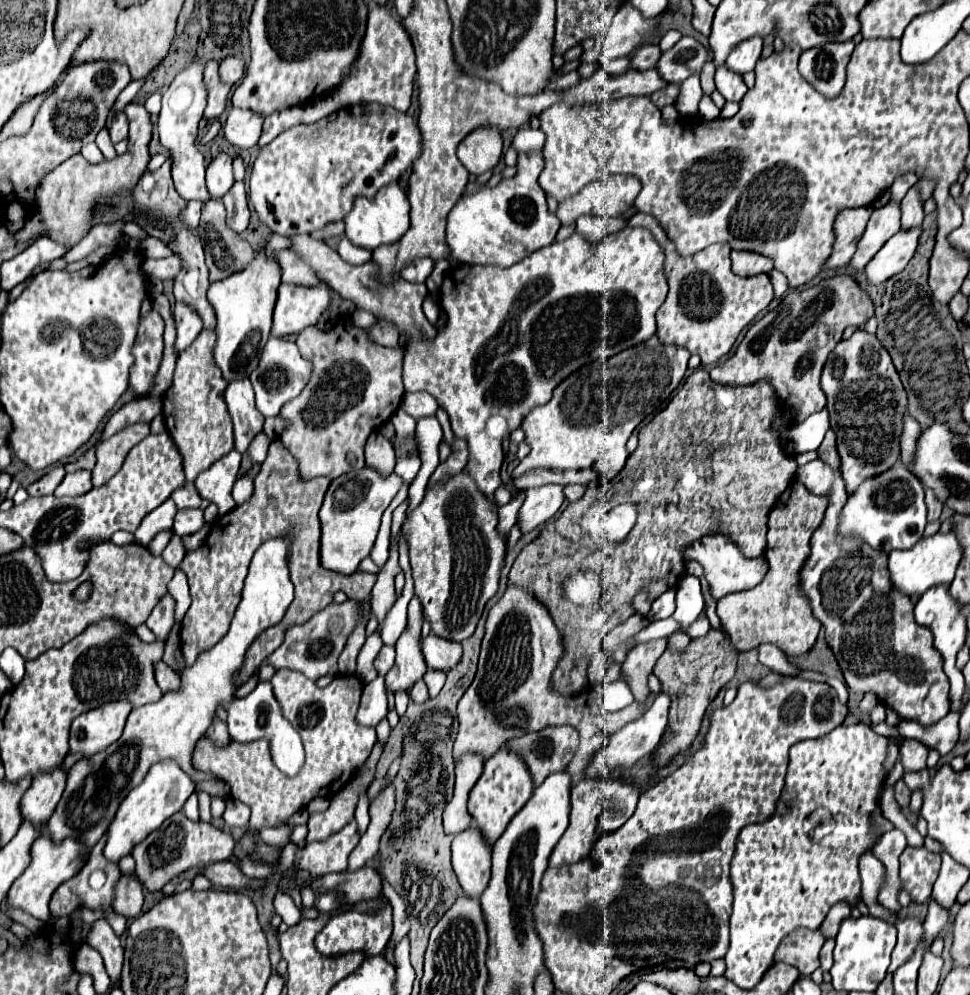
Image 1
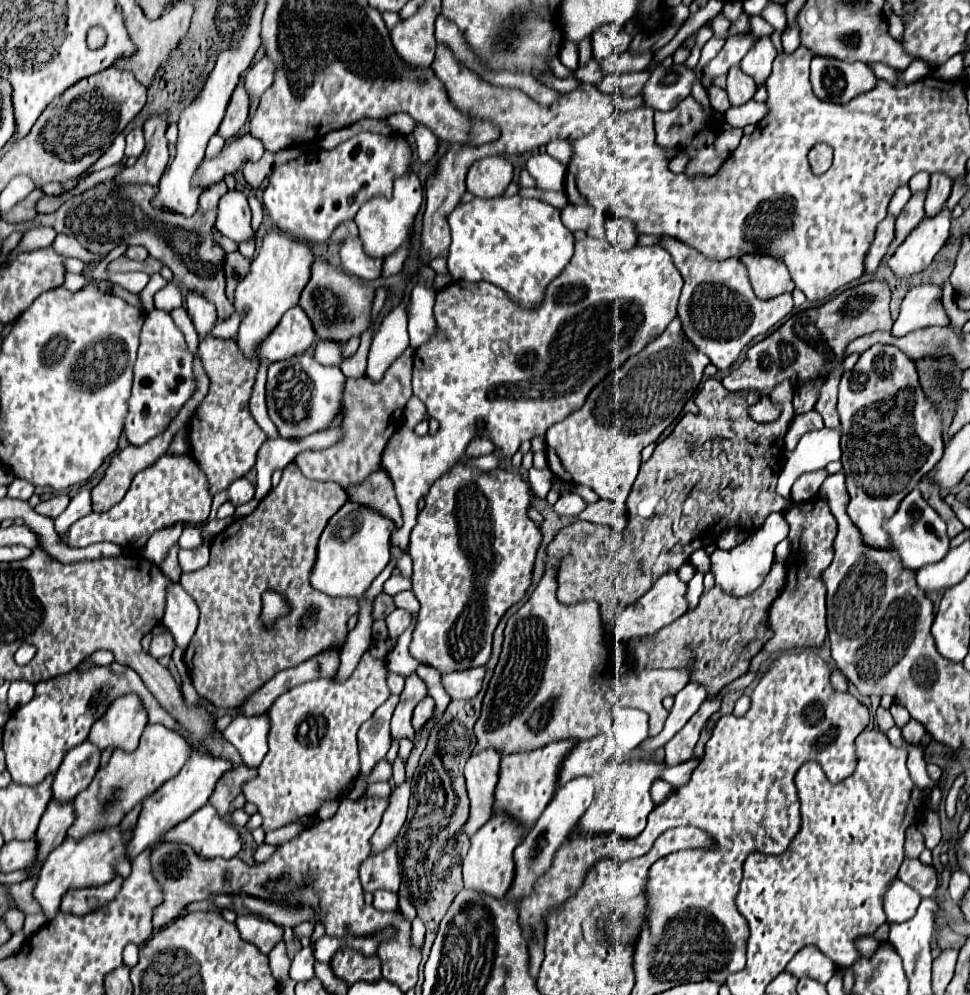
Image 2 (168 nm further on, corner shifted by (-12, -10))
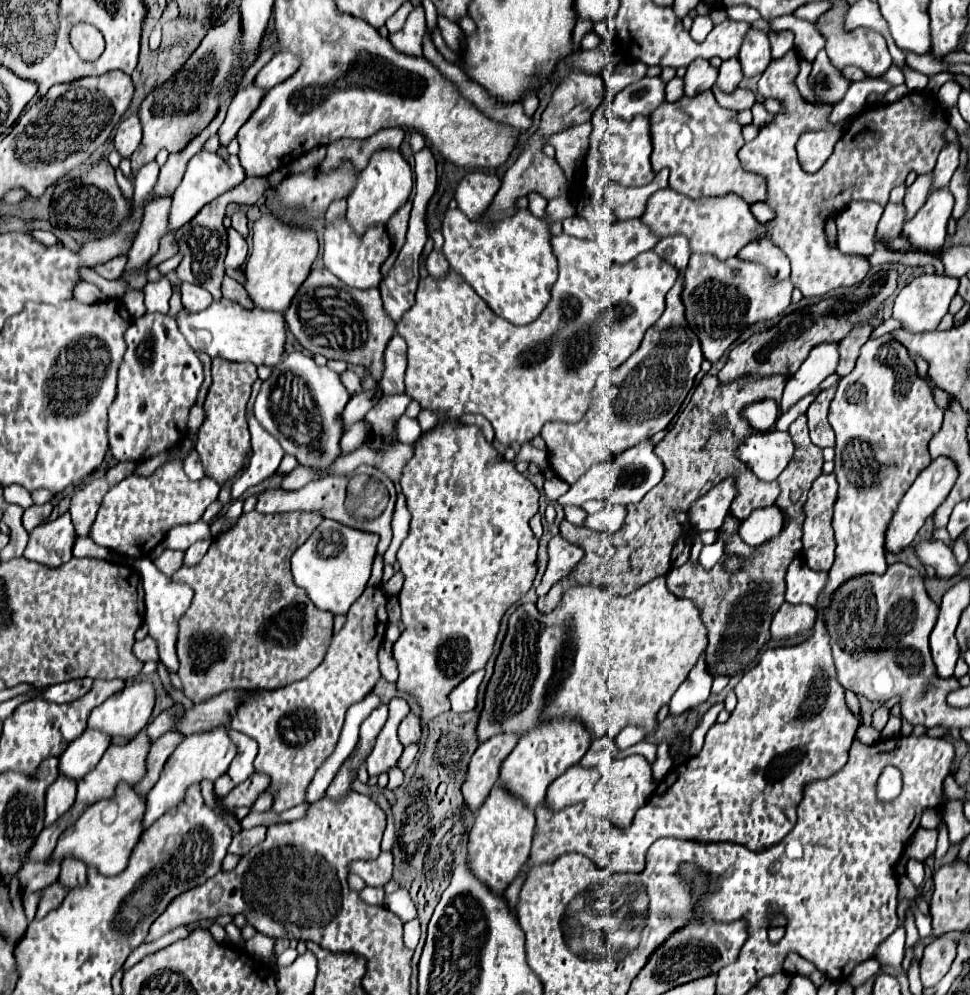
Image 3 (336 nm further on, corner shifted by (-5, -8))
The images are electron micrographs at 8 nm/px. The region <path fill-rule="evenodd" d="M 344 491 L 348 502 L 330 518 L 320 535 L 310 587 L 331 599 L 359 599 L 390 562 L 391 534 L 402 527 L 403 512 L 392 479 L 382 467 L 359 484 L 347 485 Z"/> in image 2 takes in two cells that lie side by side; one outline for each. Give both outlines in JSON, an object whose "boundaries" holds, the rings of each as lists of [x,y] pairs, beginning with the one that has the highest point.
{"boundaries":[[[[382,467],[371,472],[359,484],[347,485],[344,489],[349,503],[357,503],[361,507],[371,508],[377,515],[390,520],[395,529],[403,525],[403,512],[395,494],[392,479]]],[[[347,502],[326,524],[311,567],[310,587],[331,599],[359,599],[391,560],[390,540],[395,525],[371,508]]]]}

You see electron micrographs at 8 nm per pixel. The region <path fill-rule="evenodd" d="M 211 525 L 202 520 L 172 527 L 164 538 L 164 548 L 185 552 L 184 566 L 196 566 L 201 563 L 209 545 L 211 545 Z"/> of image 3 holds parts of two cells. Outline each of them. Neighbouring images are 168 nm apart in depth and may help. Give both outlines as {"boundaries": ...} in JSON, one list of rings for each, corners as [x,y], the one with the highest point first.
{"boundaries":[[[[199,519],[198,522],[172,527],[164,538],[163,544],[165,549],[185,551],[195,542],[212,539],[211,535],[210,523],[206,524]]],[[[203,539],[189,546],[189,548],[184,551],[185,555],[182,564],[184,566],[196,566],[197,564],[200,564],[207,549],[209,549],[209,545],[211,545],[211,541],[212,539]]]]}

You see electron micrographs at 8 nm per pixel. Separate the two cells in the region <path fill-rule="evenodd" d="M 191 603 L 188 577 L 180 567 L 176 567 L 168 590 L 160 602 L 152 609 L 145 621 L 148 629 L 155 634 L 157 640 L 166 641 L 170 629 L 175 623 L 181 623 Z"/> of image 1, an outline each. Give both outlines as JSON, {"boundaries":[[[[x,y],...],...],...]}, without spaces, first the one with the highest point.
{"boundaries":[[[[176,567],[167,593],[174,597],[175,601],[175,623],[181,623],[191,603],[189,594],[188,577],[180,567]]],[[[169,593],[163,594],[145,623],[148,629],[155,634],[157,640],[166,641],[170,629],[175,624],[174,597],[171,597]]]]}

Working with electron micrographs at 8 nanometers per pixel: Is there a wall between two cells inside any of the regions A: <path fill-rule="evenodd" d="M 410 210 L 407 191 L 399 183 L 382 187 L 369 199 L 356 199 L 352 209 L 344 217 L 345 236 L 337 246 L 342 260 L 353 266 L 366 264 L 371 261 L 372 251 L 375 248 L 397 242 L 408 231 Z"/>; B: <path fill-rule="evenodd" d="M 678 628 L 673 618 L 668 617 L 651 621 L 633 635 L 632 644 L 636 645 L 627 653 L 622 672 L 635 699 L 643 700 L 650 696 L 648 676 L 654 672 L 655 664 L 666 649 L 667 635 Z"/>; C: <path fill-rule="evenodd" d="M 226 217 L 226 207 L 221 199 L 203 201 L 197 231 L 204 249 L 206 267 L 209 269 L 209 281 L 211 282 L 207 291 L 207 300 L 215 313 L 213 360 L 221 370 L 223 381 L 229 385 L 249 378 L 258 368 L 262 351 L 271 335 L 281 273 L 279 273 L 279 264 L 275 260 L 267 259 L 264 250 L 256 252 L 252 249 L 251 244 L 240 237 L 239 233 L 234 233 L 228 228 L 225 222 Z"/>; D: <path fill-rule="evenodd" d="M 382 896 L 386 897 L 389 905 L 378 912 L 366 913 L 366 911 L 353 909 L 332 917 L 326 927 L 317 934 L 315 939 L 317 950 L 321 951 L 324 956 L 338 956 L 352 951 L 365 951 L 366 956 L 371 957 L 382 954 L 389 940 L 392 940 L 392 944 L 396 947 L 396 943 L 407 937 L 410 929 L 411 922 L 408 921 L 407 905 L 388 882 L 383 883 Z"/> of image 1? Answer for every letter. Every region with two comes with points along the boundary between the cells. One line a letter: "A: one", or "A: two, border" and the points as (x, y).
A: two, border (344, 236), (355, 245), (365, 247), (371, 251)
B: two, border (664, 639), (657, 638), (636, 644)
C: two, border (256, 252), (246, 267), (211, 283)
D: two, border (390, 904), (392, 910), (390, 939)

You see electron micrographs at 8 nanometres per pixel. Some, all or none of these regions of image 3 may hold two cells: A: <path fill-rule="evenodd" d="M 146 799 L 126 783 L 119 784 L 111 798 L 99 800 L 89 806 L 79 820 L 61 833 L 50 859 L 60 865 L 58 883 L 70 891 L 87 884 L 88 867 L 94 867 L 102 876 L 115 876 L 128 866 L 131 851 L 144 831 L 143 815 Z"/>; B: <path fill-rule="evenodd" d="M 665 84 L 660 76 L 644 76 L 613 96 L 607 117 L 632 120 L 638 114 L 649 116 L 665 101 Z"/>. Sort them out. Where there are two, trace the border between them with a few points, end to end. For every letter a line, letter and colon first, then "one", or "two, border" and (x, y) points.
A: two, border (59, 864), (65, 857), (72, 857), (77, 858), (87, 867)
B: one

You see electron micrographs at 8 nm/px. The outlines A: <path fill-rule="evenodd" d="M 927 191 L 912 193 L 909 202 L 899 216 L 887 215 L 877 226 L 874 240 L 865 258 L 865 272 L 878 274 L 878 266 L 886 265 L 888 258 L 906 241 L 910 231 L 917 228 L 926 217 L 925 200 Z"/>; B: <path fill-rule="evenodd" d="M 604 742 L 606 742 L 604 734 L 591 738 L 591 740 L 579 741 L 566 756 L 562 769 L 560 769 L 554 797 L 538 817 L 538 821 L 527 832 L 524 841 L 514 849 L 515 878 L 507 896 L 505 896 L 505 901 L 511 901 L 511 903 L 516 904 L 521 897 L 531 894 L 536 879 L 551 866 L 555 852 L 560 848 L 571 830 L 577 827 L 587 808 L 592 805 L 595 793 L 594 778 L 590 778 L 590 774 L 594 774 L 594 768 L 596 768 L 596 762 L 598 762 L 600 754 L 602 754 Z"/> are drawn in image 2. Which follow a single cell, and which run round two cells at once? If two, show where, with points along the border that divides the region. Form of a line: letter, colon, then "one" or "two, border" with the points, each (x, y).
A: two, border (897, 217), (894, 223), (894, 238), (882, 260), (883, 263)
B: two, border (589, 776), (580, 775), (573, 777), (557, 787)

